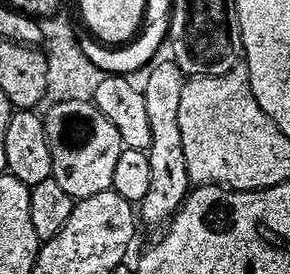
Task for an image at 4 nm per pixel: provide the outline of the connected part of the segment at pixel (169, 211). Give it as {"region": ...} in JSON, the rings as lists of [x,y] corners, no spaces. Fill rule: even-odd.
{"region":[[[164,57],[164,60],[153,64],[151,77],[149,77],[146,88],[142,89],[144,105],[147,108],[148,131],[150,132],[150,147],[146,150],[148,155],[148,171],[152,176],[148,180],[152,183],[148,186],[148,195],[140,202],[140,217],[150,225],[165,226],[173,217],[174,212],[182,206],[182,200],[192,188],[192,182],[188,175],[188,167],[184,163],[184,143],[180,139],[180,94],[186,82],[186,76],[176,66],[173,58]]]}

